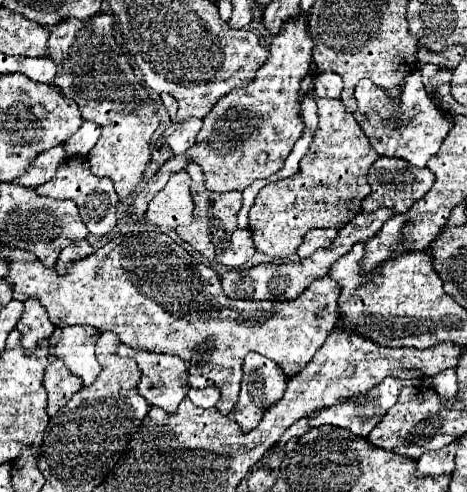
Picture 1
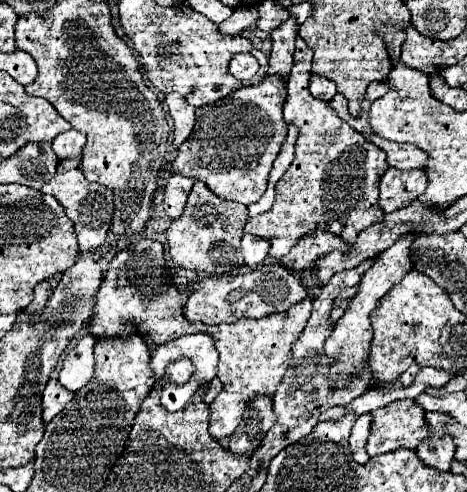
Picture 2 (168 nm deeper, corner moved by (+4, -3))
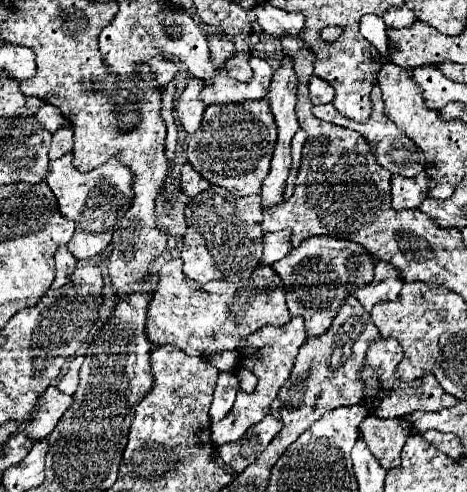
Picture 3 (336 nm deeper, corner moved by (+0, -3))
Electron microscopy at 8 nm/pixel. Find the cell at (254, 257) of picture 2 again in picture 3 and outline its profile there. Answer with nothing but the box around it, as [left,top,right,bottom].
[262,232,290,266]

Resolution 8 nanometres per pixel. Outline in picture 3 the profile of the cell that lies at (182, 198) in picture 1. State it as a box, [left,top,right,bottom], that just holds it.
[180,164,210,198]

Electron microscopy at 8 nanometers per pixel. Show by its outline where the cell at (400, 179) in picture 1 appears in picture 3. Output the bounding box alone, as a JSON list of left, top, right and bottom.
[392,172,428,210]

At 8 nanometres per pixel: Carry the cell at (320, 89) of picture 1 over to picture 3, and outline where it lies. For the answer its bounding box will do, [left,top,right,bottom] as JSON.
[308,76,334,104]

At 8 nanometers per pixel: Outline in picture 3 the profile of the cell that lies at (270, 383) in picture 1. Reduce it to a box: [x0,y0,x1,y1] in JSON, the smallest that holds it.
[218,416,282,474]

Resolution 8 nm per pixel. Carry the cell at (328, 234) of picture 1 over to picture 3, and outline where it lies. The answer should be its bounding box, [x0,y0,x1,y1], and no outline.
[272,236,374,340]

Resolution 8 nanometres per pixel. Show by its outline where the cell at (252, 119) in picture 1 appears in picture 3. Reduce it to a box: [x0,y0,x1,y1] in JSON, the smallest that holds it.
[188,100,276,196]

